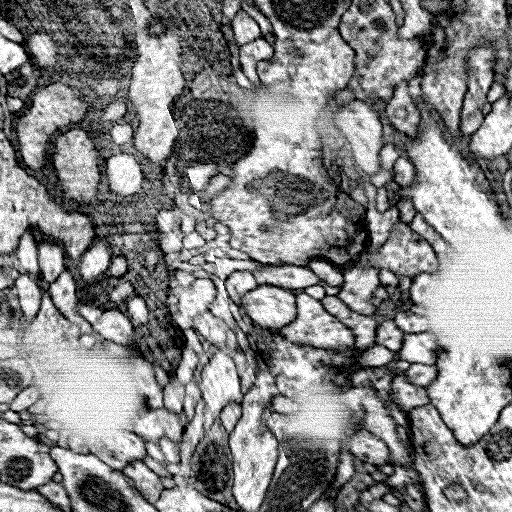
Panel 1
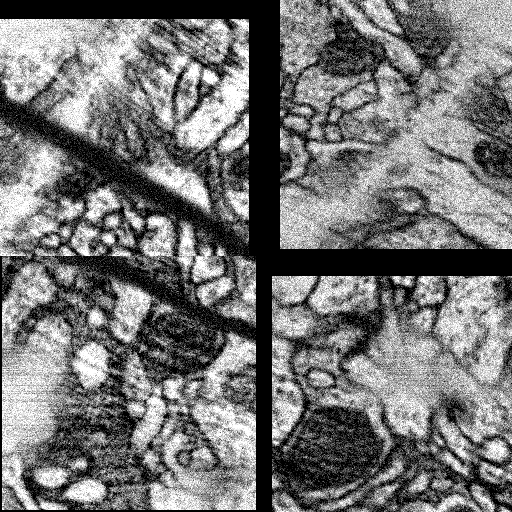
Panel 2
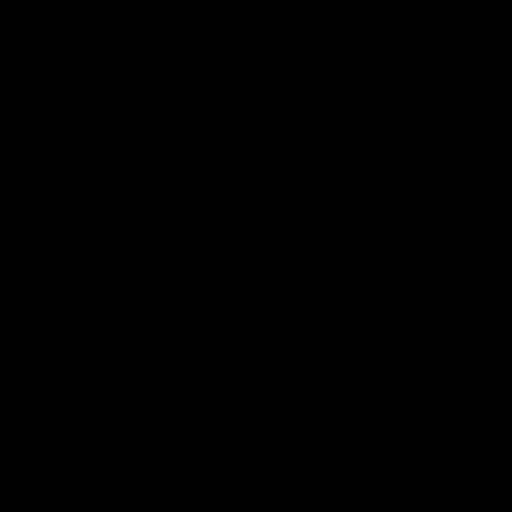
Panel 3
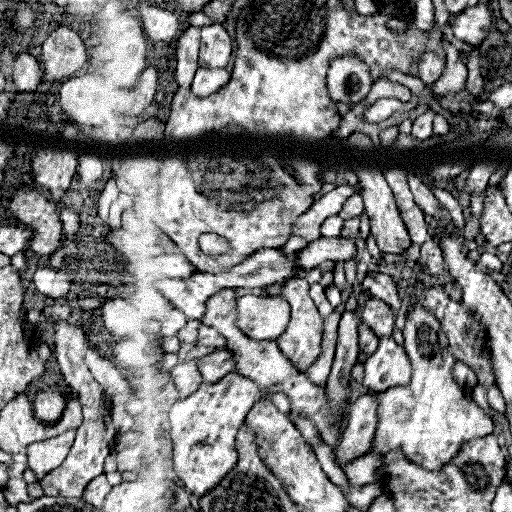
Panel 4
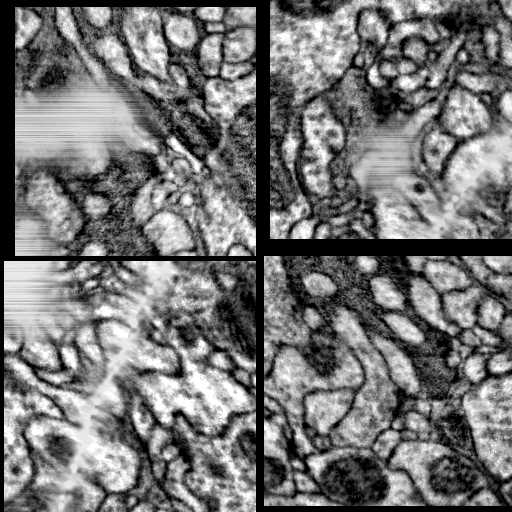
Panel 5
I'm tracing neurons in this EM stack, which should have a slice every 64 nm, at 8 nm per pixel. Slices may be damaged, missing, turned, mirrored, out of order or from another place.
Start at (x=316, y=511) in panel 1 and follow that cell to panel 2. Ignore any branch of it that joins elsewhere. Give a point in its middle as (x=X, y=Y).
(x=381, y=497)

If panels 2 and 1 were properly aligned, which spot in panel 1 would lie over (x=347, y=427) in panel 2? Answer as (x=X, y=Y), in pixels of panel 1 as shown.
(x=303, y=450)

